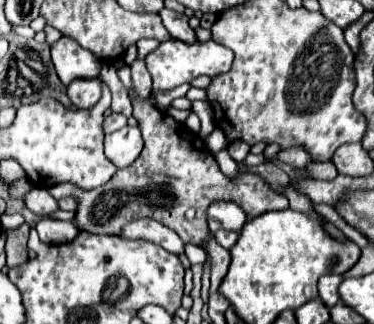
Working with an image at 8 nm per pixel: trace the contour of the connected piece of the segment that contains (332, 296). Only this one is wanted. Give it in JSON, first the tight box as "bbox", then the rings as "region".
{"bbox":[319,275,343,307],"region":[[[325,275],[319,279],[319,297],[327,307],[333,307],[339,301],[339,283],[343,281],[341,275]]]}

